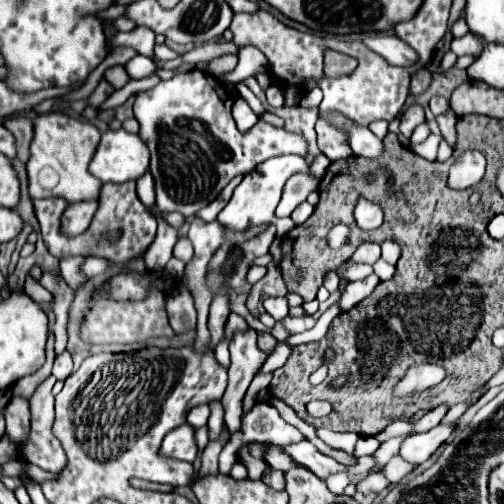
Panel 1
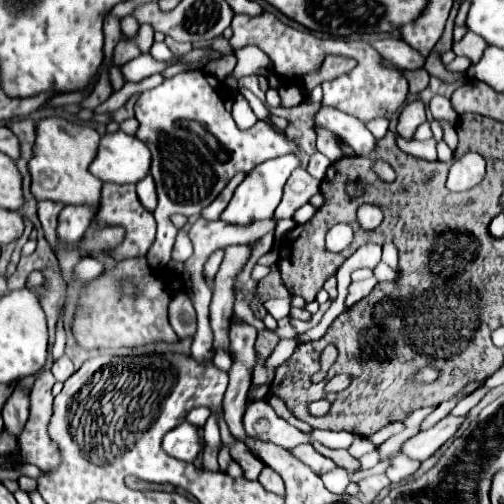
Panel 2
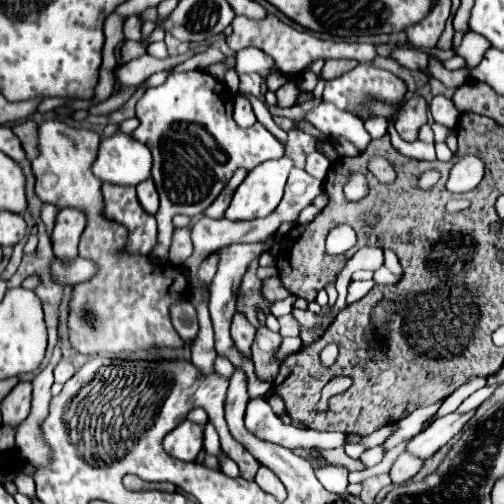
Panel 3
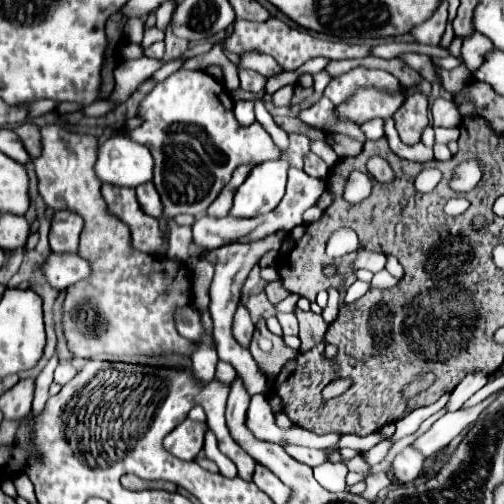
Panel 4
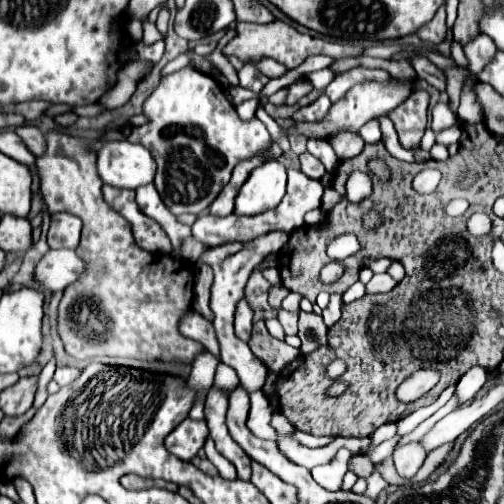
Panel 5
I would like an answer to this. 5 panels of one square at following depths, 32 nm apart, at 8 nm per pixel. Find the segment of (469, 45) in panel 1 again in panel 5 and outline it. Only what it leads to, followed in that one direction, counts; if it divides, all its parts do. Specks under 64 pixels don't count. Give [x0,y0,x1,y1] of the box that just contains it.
[464,34,498,74]

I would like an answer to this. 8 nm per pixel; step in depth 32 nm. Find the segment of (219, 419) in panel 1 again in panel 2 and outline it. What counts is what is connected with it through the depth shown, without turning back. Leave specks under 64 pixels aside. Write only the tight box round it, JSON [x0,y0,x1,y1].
[204,416,220,448]

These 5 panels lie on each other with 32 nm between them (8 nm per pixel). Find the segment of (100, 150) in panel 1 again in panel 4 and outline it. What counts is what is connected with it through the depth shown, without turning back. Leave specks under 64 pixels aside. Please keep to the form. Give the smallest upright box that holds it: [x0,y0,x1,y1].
[96,136,154,188]

